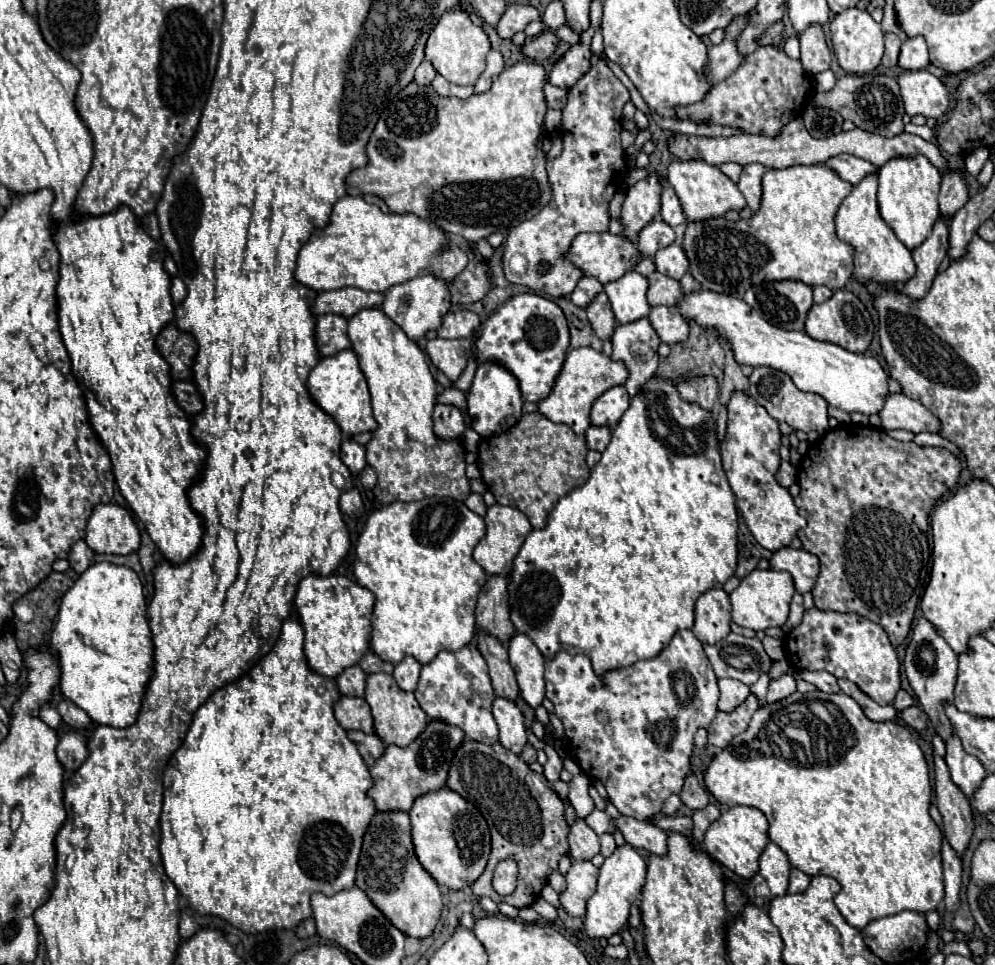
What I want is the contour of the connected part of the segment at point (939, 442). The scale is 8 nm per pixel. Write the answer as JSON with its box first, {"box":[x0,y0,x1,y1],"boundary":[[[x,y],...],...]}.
{"box":[913,432,959,454],"boundary":[[[919,432],[919,434],[915,434],[913,442],[919,444],[919,446],[943,446],[943,448],[947,448],[949,452],[959,454],[959,450],[957,450],[949,440],[941,438],[939,434],[933,434],[933,432]]]}

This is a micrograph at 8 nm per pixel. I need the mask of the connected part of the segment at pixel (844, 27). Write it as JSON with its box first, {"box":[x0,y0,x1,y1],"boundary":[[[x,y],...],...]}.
{"box":[831,8,883,74],"boundary":[[[847,8],[831,20],[831,42],[839,66],[847,74],[867,74],[881,64],[883,58],[883,32],[881,26],[871,18],[869,12],[859,8]]]}

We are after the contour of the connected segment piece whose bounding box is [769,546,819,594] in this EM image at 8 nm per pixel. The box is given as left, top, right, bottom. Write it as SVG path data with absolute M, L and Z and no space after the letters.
M781 548L777 550L769 560L771 570L785 570L793 576L795 590L799 594L811 592L811 588L817 582L819 574L819 560L815 554L807 550L793 550L793 548Z

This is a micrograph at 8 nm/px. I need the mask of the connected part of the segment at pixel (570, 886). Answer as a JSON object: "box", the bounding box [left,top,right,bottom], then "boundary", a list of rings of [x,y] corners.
{"box":[559,862,599,918],"boundary":[[[573,862],[567,872],[567,888],[559,892],[559,902],[569,916],[583,918],[585,916],[585,902],[593,896],[597,884],[599,868],[591,862]]]}

